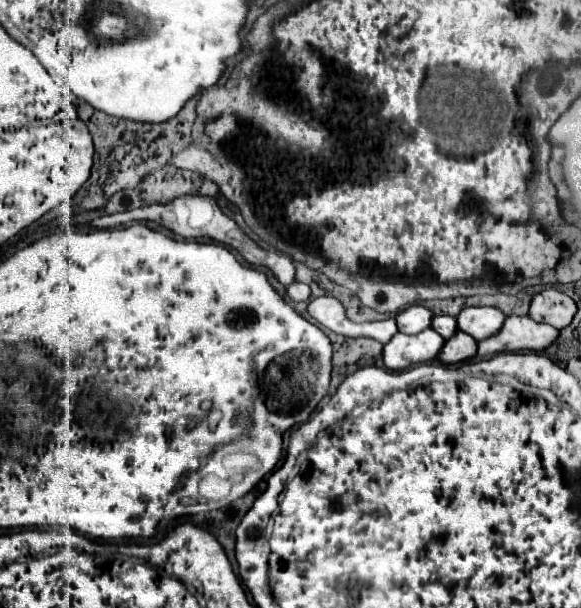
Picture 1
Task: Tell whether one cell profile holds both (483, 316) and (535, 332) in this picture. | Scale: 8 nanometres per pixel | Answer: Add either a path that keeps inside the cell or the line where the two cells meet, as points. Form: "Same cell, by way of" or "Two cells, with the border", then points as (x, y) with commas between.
Two cells, with the border (478, 342), (484, 341), (485, 339), (488, 339), (490, 336), (496, 335), (501, 330), (501, 327), (504, 327), (505, 321), (507, 320), (508, 316)

